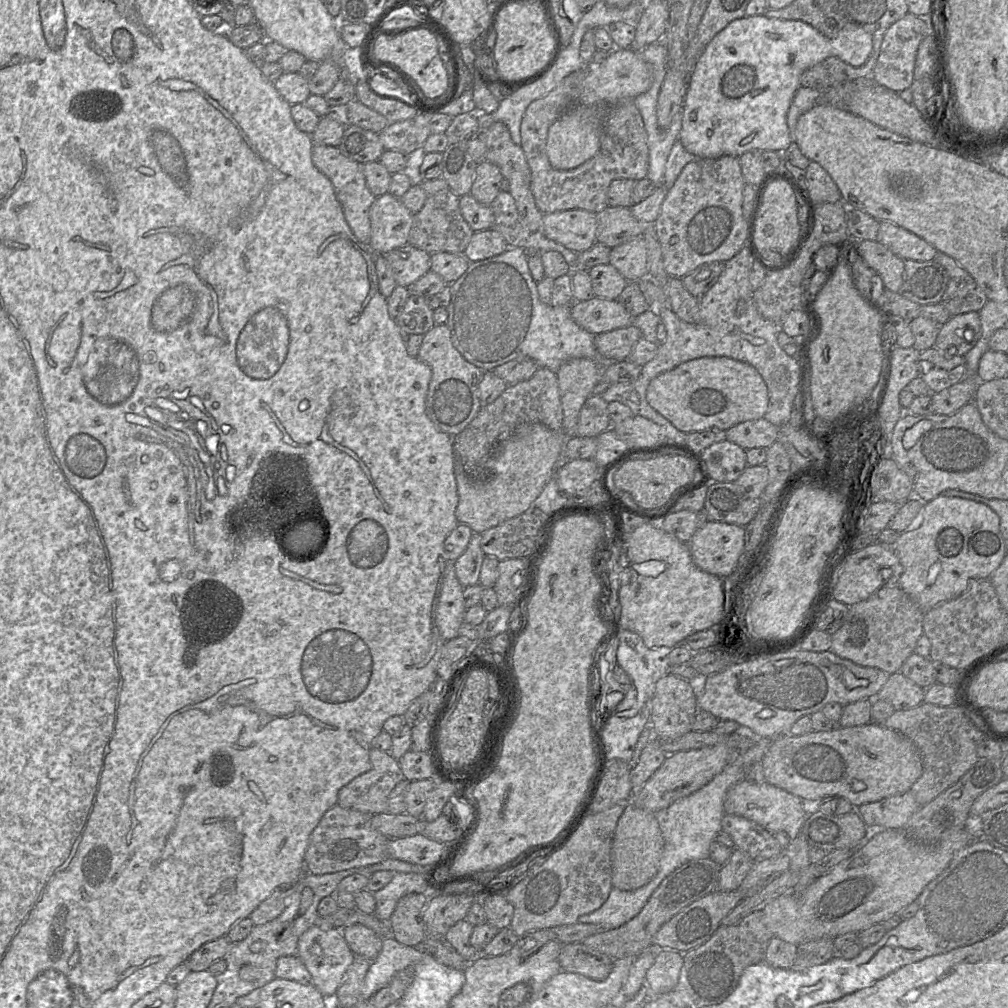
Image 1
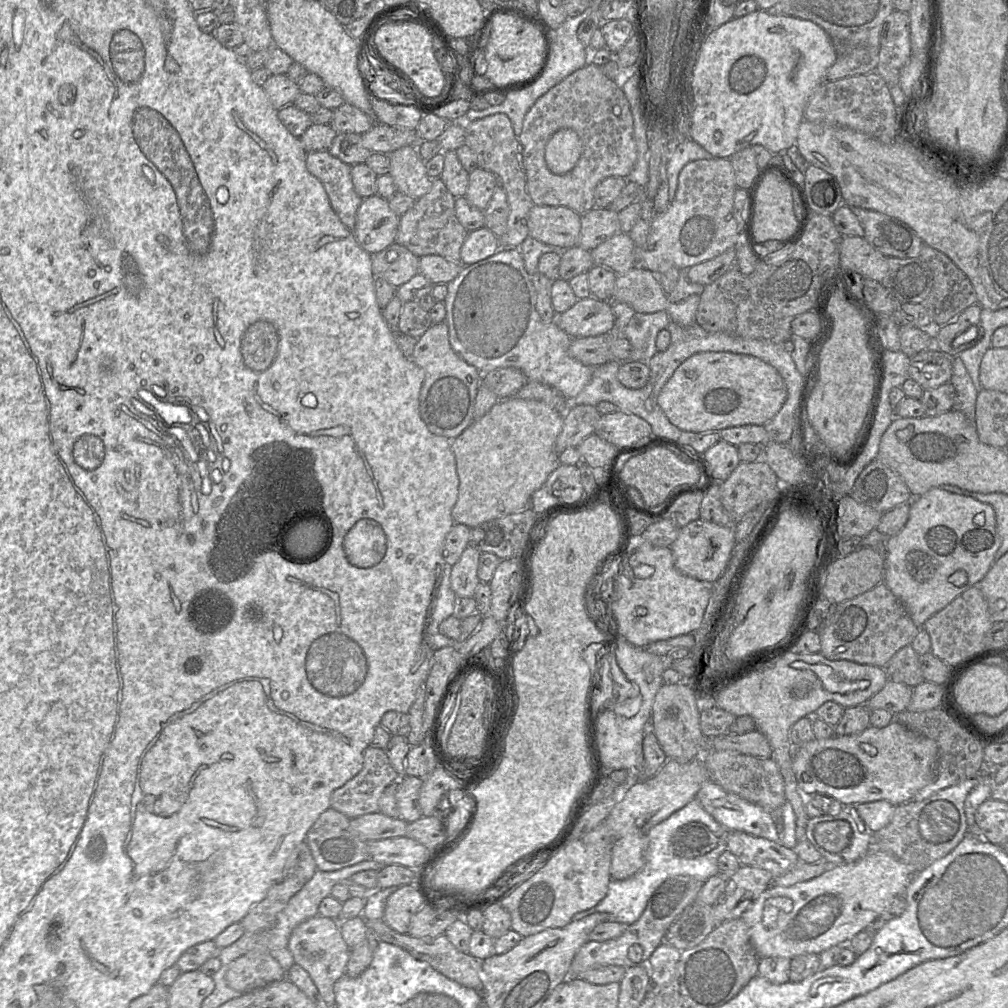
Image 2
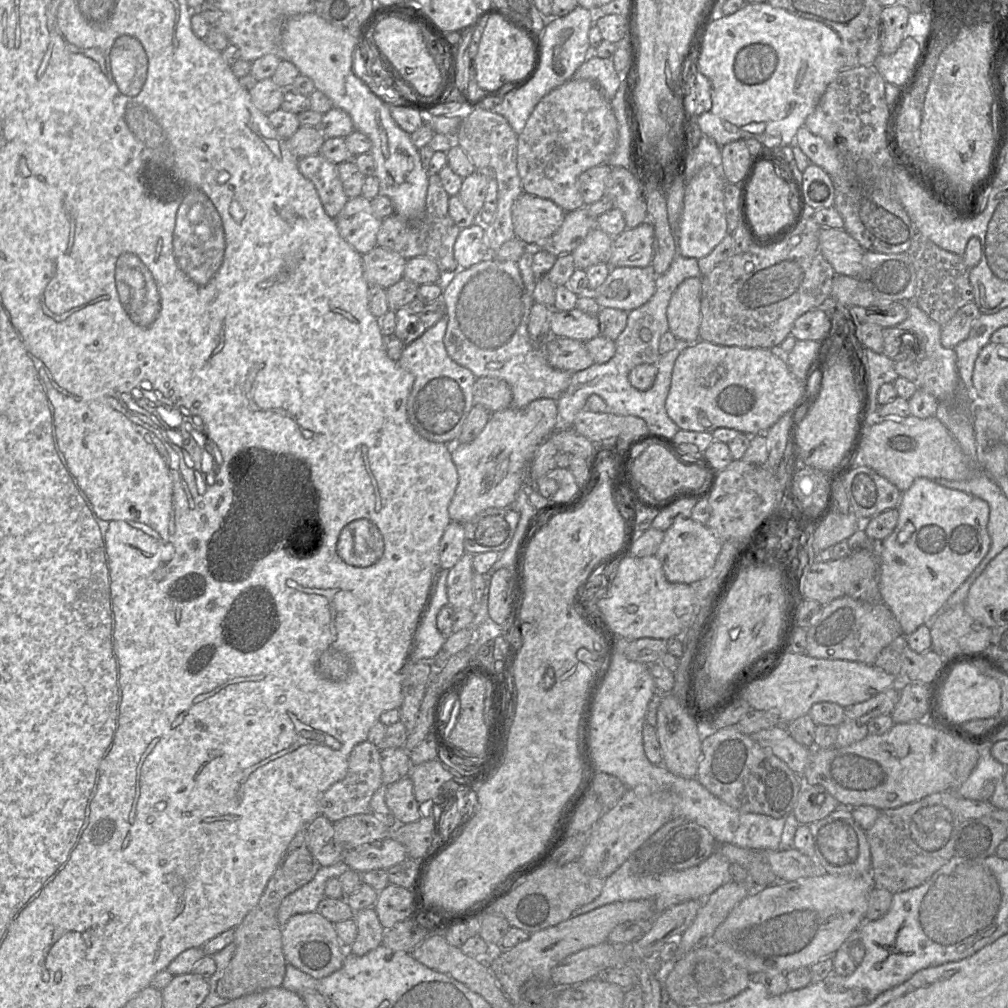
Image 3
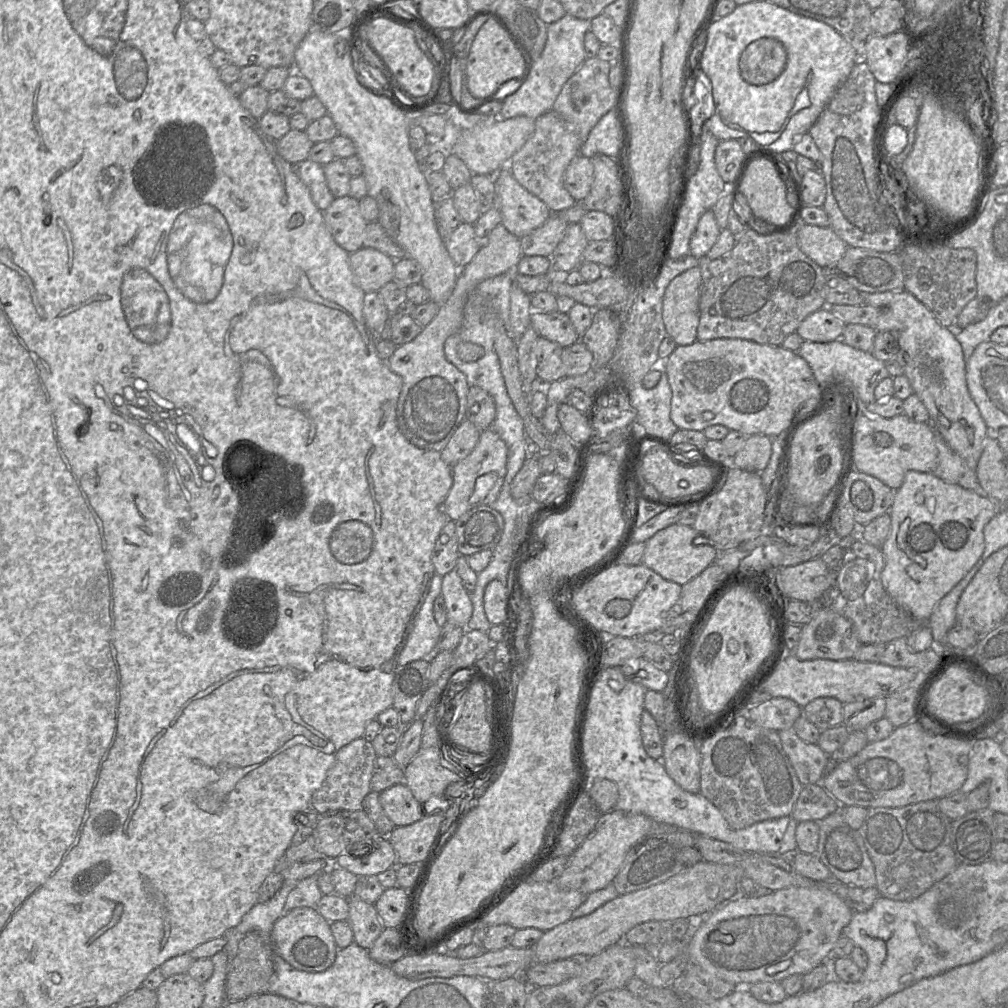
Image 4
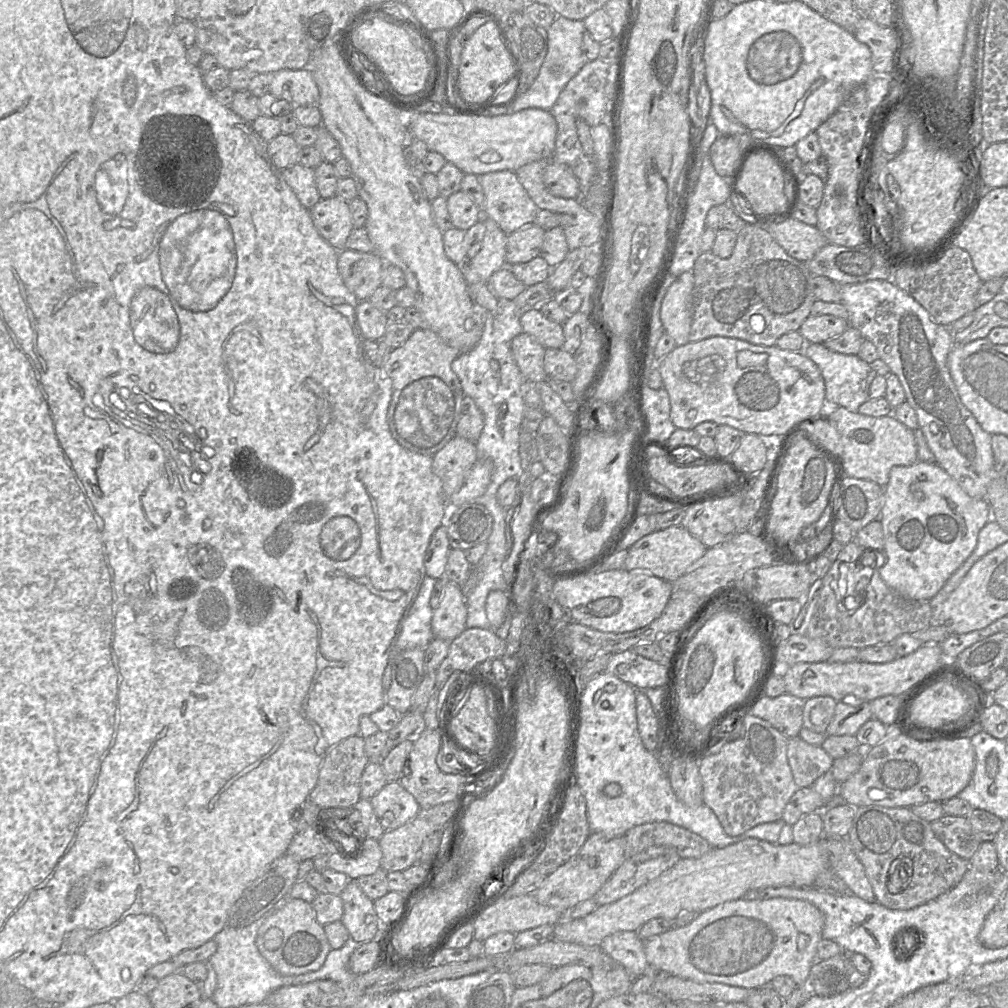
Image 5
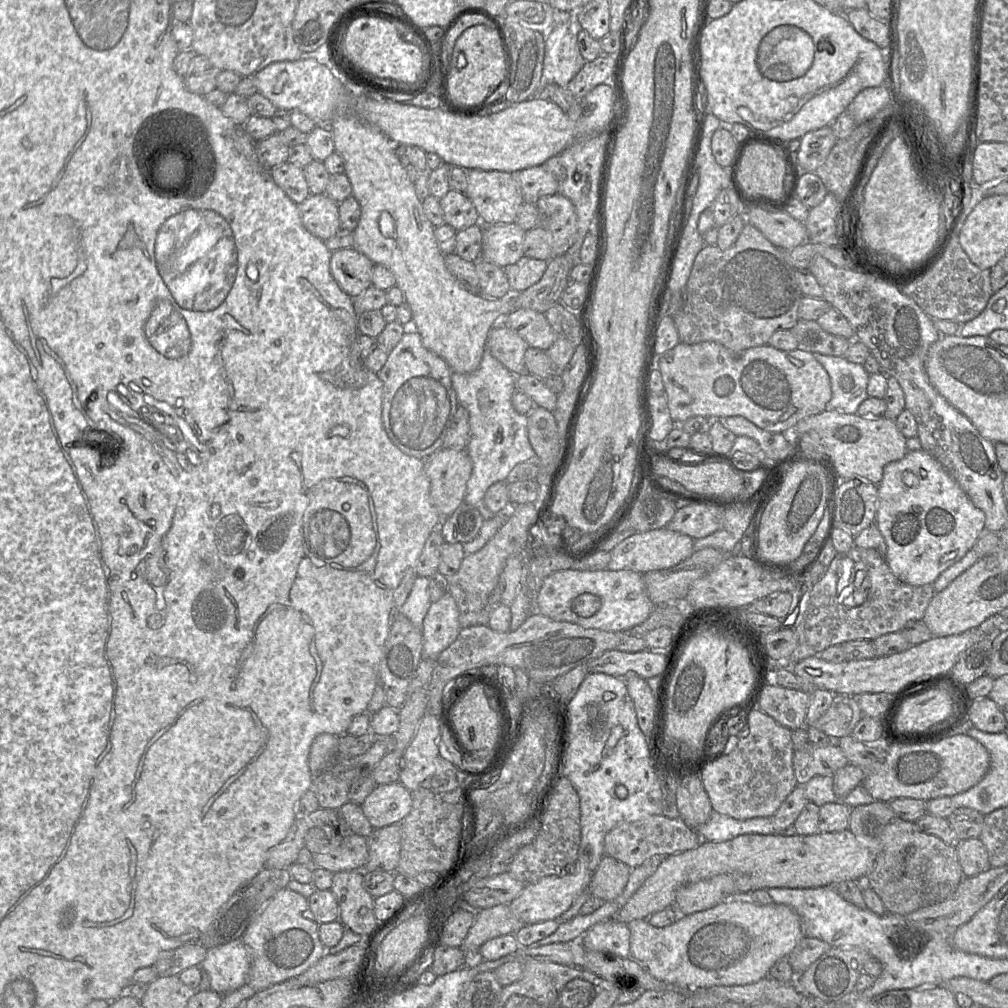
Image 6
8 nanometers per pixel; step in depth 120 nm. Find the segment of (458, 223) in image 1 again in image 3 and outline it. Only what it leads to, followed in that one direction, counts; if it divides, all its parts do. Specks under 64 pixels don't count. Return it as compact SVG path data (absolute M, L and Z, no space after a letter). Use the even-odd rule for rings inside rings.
M438 174L429 175L426 209L423 216L404 218L393 214L383 218L377 233L377 246L391 249L405 259L428 257L436 262L442 273L442 278L457 273L459 268L454 258L454 243L461 229L449 215L449 198L450 196L445 191Z

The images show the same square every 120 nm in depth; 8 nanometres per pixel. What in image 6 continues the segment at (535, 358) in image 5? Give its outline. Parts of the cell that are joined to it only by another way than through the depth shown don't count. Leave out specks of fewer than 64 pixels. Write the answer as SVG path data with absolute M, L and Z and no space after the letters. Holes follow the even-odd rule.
M498 324L490 329L486 348L515 376L525 373L524 354L528 345L506 325Z

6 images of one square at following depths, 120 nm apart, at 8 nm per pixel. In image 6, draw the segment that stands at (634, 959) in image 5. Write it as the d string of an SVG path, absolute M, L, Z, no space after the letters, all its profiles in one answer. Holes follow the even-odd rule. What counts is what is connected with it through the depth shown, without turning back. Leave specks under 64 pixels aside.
M611 919L596 923L584 933L580 941L587 950L631 958L630 930L626 923Z

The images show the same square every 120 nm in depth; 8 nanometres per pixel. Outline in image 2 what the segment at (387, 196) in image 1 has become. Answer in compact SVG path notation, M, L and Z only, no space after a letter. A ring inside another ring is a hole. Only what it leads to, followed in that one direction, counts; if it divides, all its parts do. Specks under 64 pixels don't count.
M375 194L362 200L353 233L366 252L376 254L395 243L399 221L388 200Z

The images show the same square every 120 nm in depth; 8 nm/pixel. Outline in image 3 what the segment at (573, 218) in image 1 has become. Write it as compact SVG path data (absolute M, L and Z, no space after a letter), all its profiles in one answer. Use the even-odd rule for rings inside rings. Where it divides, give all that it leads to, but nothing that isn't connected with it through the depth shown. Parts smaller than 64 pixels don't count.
M523 192L512 206L515 237L528 245L541 245L559 229L565 213L551 200Z

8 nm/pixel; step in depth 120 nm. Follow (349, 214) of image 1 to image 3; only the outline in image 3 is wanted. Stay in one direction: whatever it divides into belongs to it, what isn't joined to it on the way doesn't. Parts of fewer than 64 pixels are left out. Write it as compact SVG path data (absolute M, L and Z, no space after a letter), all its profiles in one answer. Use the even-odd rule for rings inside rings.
M315 154L299 158L298 169L314 184L325 212L335 218L349 200L344 192L337 164Z

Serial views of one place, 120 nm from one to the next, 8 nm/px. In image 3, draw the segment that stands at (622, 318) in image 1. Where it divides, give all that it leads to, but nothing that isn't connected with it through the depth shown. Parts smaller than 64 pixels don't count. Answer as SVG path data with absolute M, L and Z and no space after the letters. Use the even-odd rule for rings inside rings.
M576 307L569 311L552 309L549 323L552 337L586 342L600 335L597 315L589 315Z

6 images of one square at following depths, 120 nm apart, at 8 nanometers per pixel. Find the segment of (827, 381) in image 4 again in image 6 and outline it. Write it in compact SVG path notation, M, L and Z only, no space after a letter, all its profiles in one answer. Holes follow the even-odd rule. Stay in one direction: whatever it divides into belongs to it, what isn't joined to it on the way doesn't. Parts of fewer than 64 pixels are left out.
M813 353L830 377L832 397L826 410L857 414L860 404L869 396L867 386L870 374L863 365L848 361L843 356Z

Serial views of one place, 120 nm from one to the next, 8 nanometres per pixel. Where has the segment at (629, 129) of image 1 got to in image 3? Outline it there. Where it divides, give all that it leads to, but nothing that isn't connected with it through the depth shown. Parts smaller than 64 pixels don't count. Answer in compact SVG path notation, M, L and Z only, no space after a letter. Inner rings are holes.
M571 78L545 95L530 114L517 139L517 170L523 191L551 200L565 212L583 208L585 203L578 189L578 177L594 166L607 163L618 141L618 124L600 88L591 81Z

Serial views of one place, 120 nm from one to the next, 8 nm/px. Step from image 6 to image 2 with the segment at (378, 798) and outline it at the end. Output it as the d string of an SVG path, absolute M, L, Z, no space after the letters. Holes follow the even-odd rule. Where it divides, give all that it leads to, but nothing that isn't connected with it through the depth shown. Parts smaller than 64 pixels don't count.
M403 775L398 779L396 802L399 818L407 823L414 822L422 817L419 795L424 779L416 776Z

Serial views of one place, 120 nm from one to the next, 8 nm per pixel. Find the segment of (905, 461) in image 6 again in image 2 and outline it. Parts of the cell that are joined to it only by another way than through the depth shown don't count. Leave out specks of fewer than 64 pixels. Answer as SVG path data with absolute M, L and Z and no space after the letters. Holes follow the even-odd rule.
M932 488L911 500L906 525L899 533L891 536L885 546L883 583L904 605L914 624L922 627L932 615L945 608L964 591L979 584L995 562L995 553L1000 545L995 511L991 505L940 488ZM977 514L984 515L984 525L975 524L974 517Z

